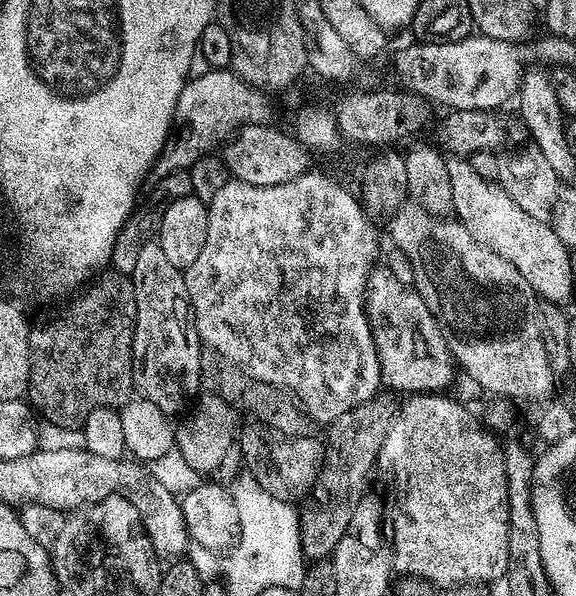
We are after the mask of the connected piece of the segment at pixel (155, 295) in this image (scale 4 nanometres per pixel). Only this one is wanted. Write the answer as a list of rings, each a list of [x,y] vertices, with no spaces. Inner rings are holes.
[[[156,243],[144,245],[139,251],[139,259],[135,259],[135,267],[131,274],[133,278],[133,286],[135,287],[135,331],[133,332],[133,388],[142,397],[146,397],[151,403],[155,403],[155,407],[159,407],[159,411],[176,415],[177,412],[184,410],[202,392],[201,384],[201,351],[202,343],[200,337],[197,336],[191,320],[191,310],[189,307],[189,296],[187,295],[187,287],[185,286],[185,274],[182,270],[175,267],[175,263],[167,260],[167,255],[163,255],[163,247]]]

